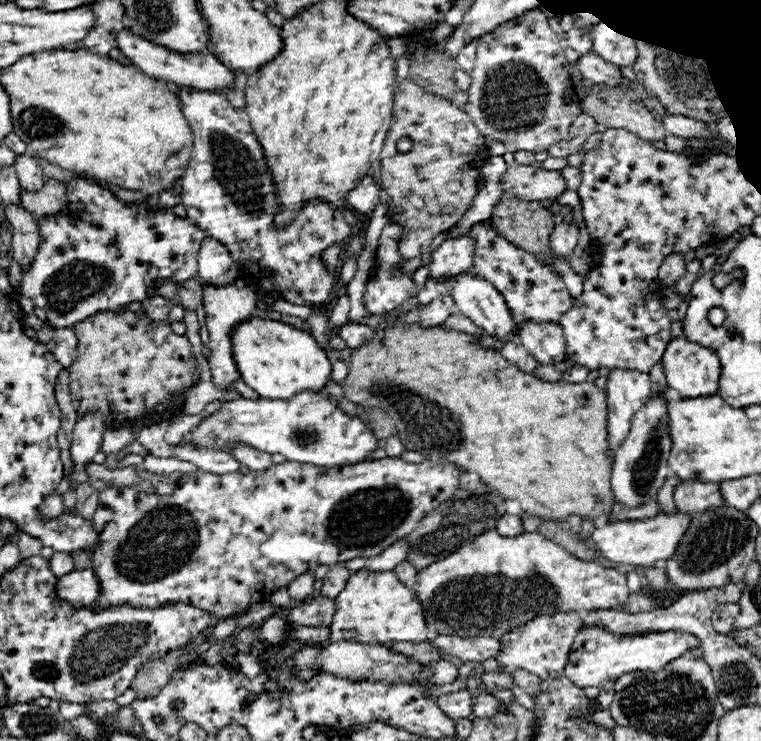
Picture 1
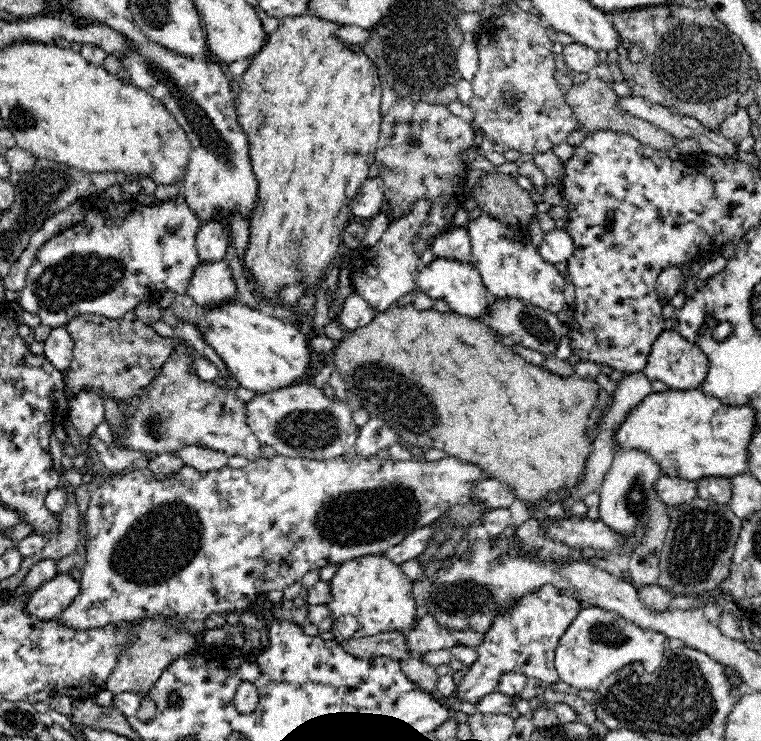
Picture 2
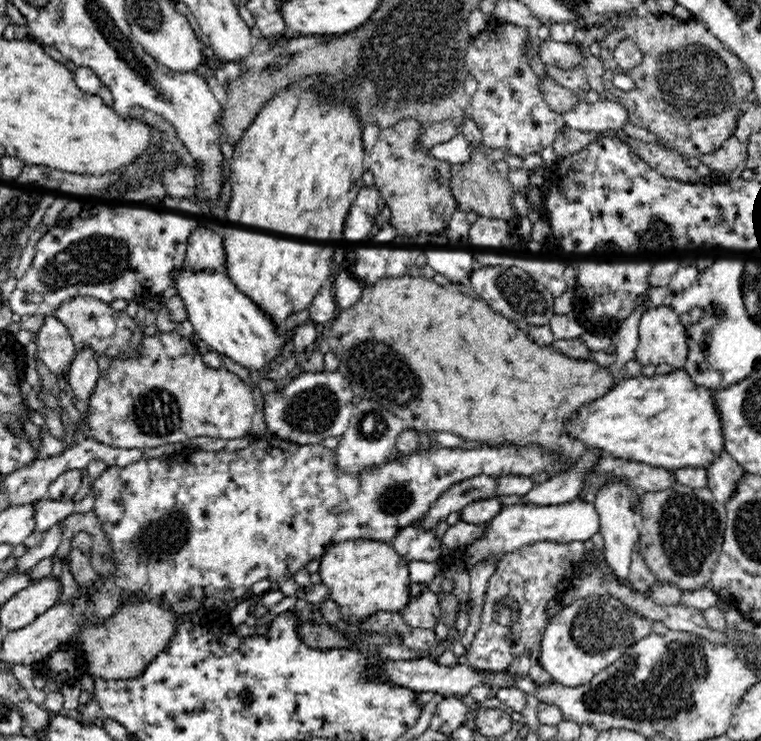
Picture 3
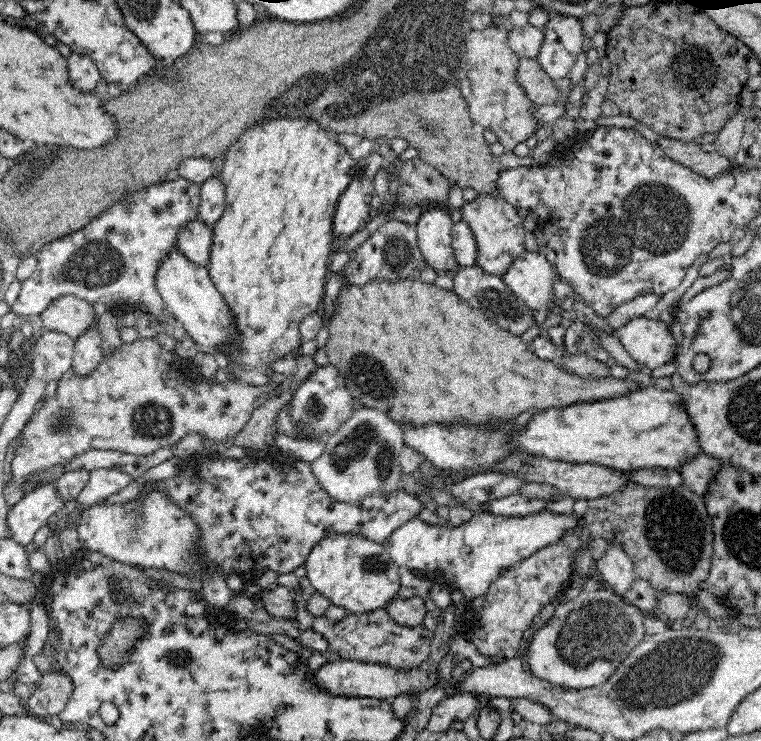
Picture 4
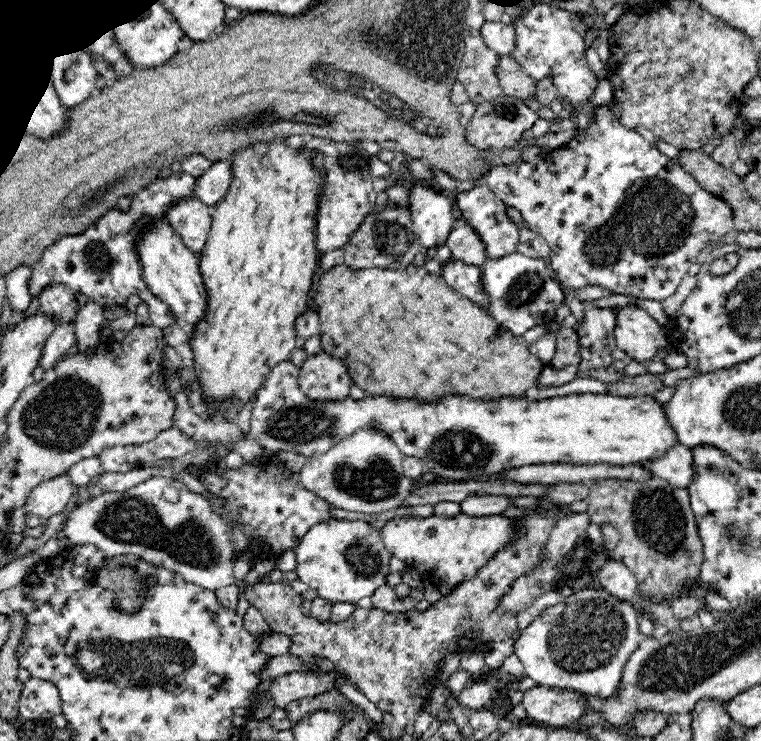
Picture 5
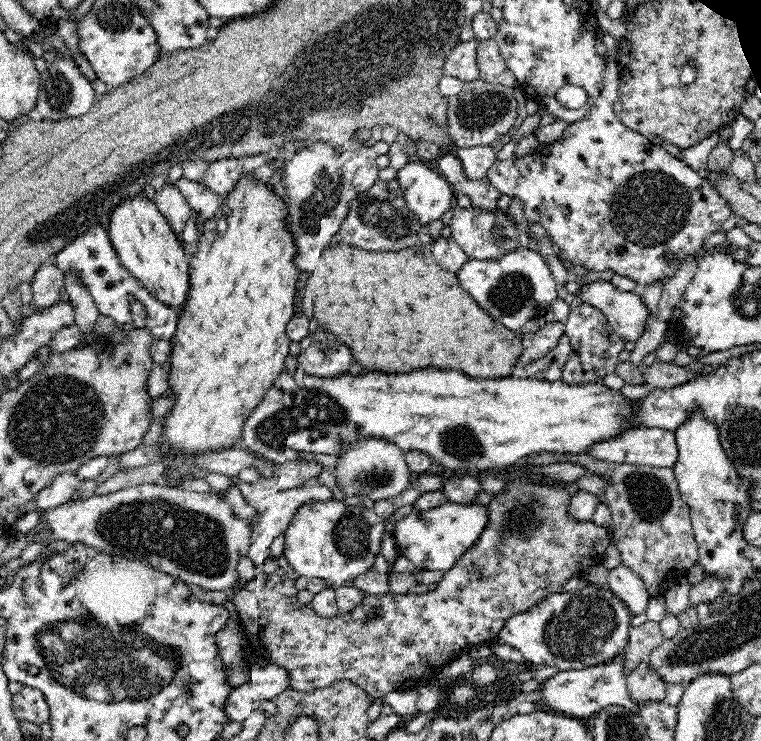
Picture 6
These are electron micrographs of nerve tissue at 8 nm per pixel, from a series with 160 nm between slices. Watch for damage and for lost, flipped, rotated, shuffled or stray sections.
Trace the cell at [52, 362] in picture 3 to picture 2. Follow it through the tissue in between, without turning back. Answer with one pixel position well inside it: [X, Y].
[58, 350]

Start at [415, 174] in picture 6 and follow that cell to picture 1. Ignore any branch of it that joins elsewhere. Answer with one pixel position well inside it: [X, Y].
[475, 297]

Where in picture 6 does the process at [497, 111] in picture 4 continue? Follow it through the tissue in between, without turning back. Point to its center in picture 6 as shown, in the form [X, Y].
[462, 63]

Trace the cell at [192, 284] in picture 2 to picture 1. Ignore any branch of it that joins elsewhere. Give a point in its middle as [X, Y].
[226, 306]

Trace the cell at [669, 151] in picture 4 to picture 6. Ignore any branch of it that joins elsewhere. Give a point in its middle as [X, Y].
[752, 200]

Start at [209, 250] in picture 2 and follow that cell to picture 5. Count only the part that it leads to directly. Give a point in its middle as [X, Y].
[211, 188]

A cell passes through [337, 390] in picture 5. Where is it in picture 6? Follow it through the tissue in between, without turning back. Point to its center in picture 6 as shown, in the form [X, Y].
[322, 354]

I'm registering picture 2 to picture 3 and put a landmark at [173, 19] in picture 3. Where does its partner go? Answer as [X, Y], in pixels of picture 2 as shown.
[174, 7]

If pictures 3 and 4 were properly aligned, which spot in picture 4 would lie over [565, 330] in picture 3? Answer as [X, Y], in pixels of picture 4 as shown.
[563, 347]

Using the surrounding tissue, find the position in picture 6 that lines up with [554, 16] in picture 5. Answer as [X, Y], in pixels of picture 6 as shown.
[556, 7]

